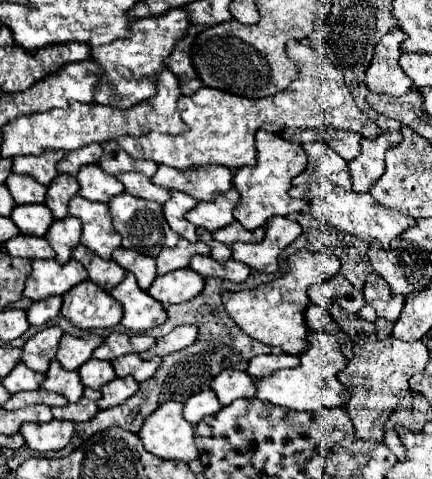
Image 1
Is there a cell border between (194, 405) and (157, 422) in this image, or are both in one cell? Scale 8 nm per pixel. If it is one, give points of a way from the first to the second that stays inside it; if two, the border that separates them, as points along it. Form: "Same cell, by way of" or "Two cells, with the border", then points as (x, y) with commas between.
Two cells, with the border (183, 403), (183, 418), (185, 420), (188, 420), (189, 424), (192, 424), (194, 427)

